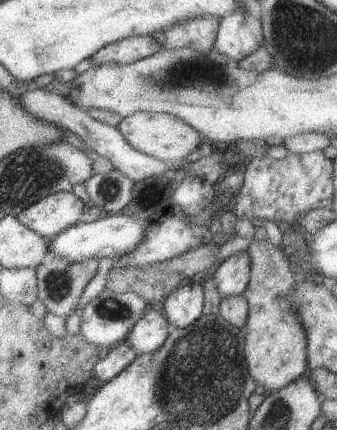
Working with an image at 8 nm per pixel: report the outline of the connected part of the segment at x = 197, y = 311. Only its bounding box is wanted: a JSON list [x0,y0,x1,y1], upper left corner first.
[160,280,205,328]

